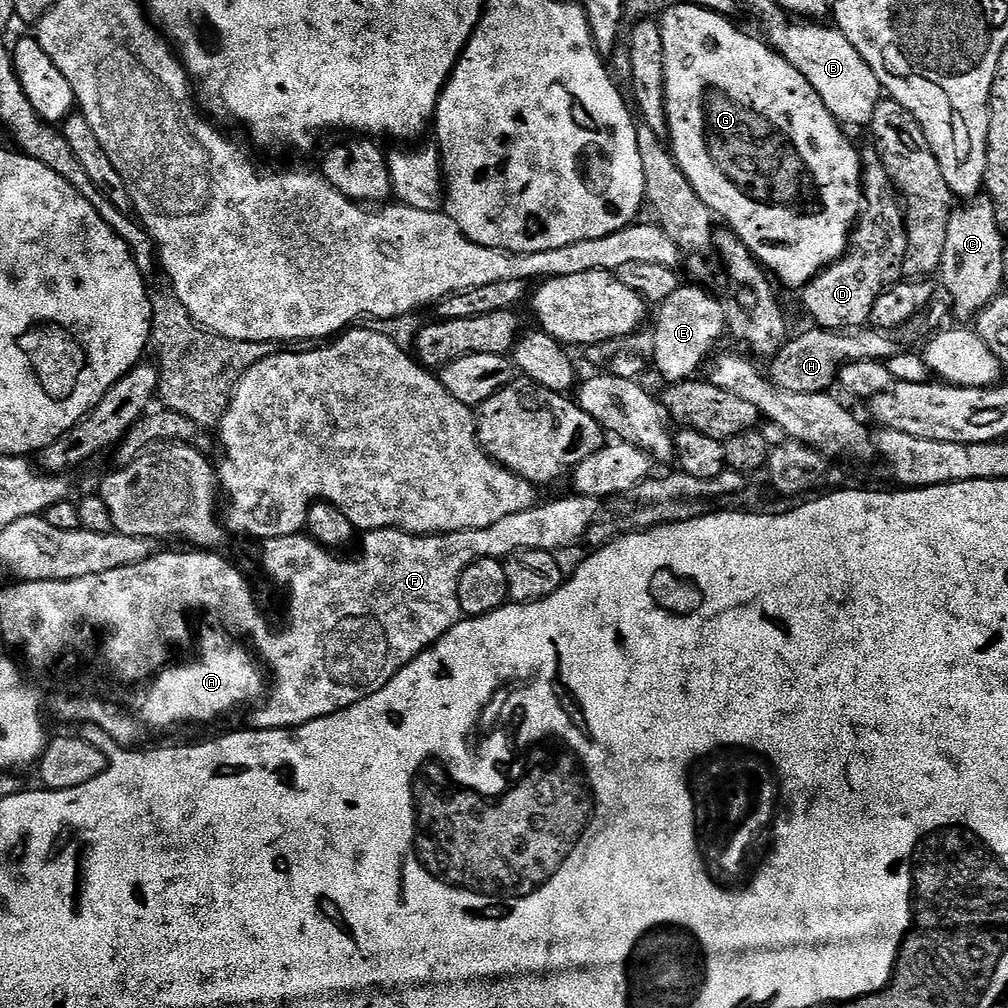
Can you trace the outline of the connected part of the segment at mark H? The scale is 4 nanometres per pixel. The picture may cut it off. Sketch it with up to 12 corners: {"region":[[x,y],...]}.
{"region":[[809,327],[771,357],[768,379],[794,394],[828,392],[842,364],[886,361],[895,331]]}

